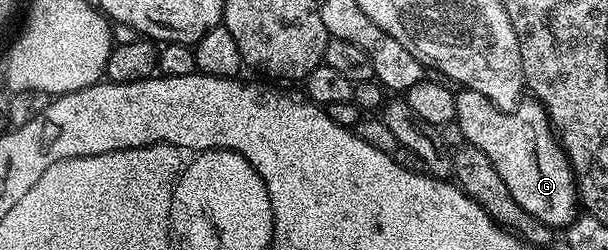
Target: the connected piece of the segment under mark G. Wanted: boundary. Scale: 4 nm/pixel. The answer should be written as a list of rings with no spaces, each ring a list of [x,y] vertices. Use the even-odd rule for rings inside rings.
[[[469,88],[456,91],[455,101],[455,122],[460,124],[466,143],[481,150],[481,154],[485,154],[485,158],[493,162],[493,170],[497,170],[497,174],[501,174],[501,182],[509,186],[509,194],[513,194],[513,202],[517,202],[519,212],[537,218],[552,230],[566,230],[581,212],[579,185],[575,183],[575,171],[571,169],[567,156],[559,147],[551,121],[547,119],[542,104],[534,98],[527,98],[511,112],[506,112],[499,109],[485,95],[475,93]]]

